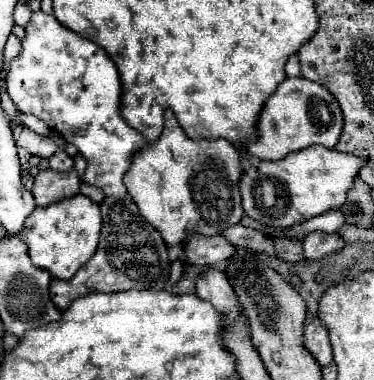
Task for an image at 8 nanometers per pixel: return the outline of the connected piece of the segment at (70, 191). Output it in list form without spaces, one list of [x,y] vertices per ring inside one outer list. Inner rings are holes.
[[[49,168],[35,176],[35,184],[31,192],[37,206],[47,206],[51,202],[79,194],[79,186],[81,186],[81,178],[77,176],[75,170],[55,172]]]

